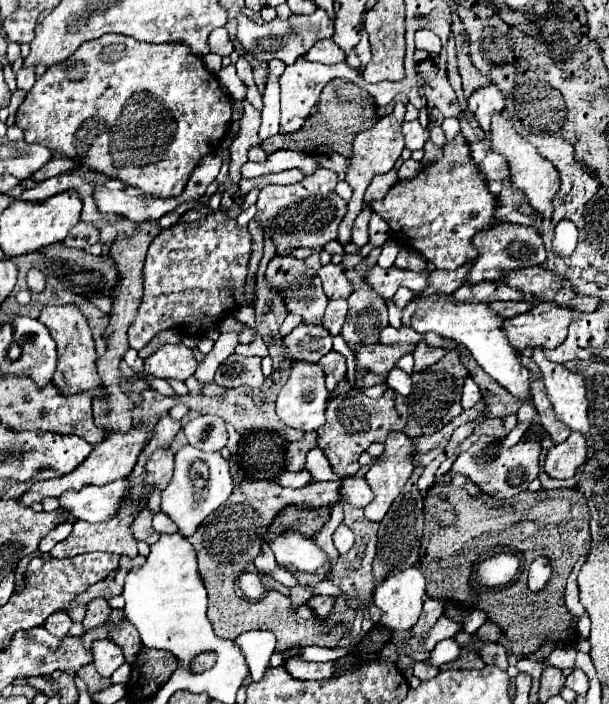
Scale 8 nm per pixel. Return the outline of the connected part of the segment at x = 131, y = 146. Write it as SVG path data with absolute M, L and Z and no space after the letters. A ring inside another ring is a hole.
M104 34L96 40L84 42L64 64L60 64L56 68L54 66L48 68L44 72L44 76L40 80L36 80L34 88L26 94L26 100L18 108L14 126L24 130L24 140L26 142L46 146L52 154L62 154L62 156L74 160L82 168L94 170L94 172L104 174L104 176L114 178L114 180L120 180L126 186L134 186L144 196L174 198L174 196L182 194L182 190L184 190L186 182L190 180L190 176L192 176L194 168L198 166L198 162L204 156L218 152L222 138L230 130L230 122L232 122L232 100L226 94L222 94L222 90L218 86L218 80L216 80L216 74L208 72L202 58L194 56L186 44L148 44L148 42L140 42L140 40L122 36L122 34Z

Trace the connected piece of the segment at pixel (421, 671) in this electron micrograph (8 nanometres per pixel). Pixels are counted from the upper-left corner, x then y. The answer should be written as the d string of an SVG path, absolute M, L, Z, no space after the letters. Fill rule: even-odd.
M416 662L416 676L418 676L420 680L430 680L430 678L434 678L438 672L440 672L440 670L434 668L434 666L430 666L430 664Z

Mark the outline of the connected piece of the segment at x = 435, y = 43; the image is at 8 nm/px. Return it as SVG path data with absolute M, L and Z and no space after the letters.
M418 30L416 32L416 48L422 48L422 50L438 54L442 44L440 44L440 40L438 40L438 36L434 32L430 32L430 30Z

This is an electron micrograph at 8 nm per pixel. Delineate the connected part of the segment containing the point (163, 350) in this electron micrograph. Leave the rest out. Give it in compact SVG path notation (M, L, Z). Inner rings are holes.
M164 344L144 360L144 372L136 376L142 378L150 374L156 378L176 378L184 382L194 374L196 366L198 362L190 348L186 348L184 344Z

